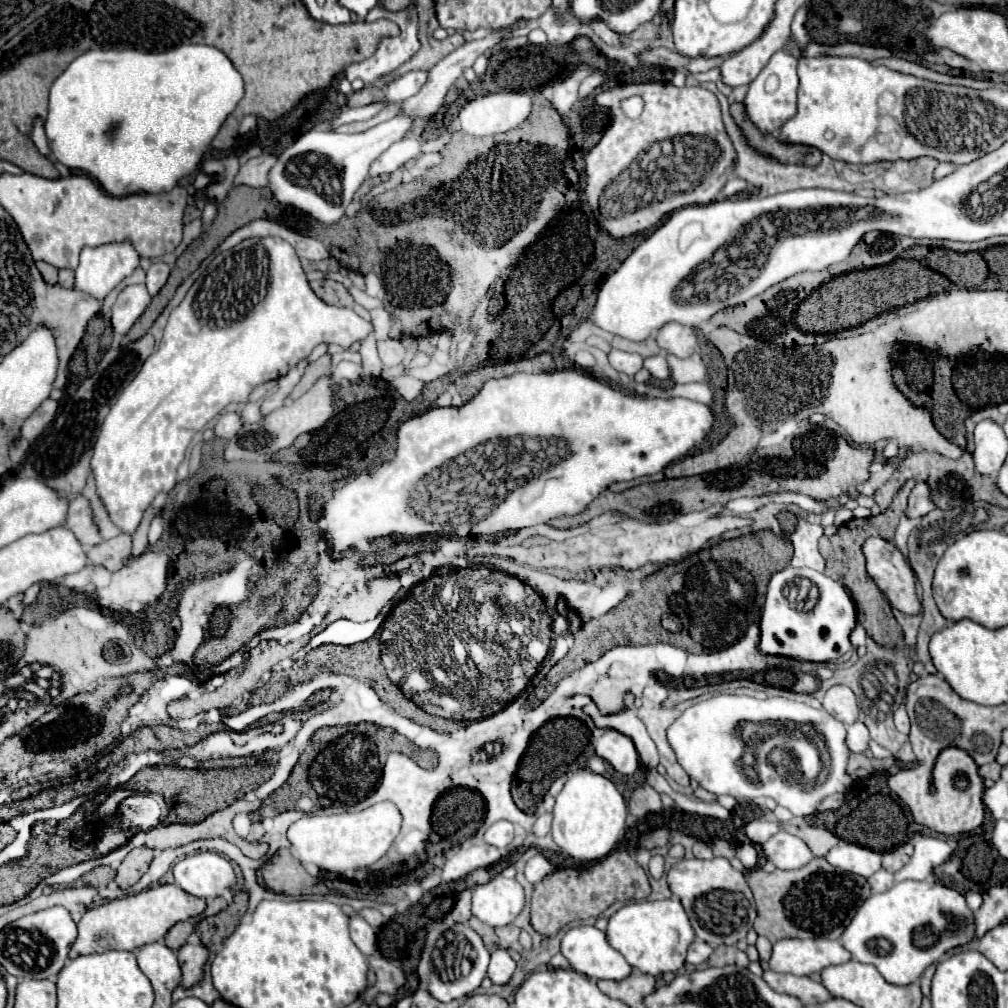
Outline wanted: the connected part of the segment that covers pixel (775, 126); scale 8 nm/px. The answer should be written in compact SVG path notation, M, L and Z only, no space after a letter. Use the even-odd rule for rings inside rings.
M777 51L771 57L771 61L763 67L763 71L757 75L757 79L749 85L749 91L743 99L747 117L763 135L777 133L781 125L785 125L785 121L789 121L797 113L797 87L797 57L787 51Z

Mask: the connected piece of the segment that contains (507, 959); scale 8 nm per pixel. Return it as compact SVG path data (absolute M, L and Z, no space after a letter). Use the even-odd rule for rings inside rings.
M495 949L491 953L491 963L489 963L487 975L495 985L505 985L511 981L515 967L517 967L515 961L511 959L511 955L505 949Z

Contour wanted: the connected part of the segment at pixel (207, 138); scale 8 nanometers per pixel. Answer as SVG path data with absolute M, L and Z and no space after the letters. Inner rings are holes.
M177 45L163 53L139 49L97 49L79 55L55 79L45 121L53 157L79 169L115 197L133 193L169 193L181 177L191 175L223 121L243 97L243 77L231 59L213 45Z

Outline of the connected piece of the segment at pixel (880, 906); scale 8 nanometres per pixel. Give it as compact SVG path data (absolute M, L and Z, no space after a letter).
M901 881L885 893L871 895L841 937L853 959L875 965L893 985L915 983L929 965L973 939L975 917L965 897L939 881Z

